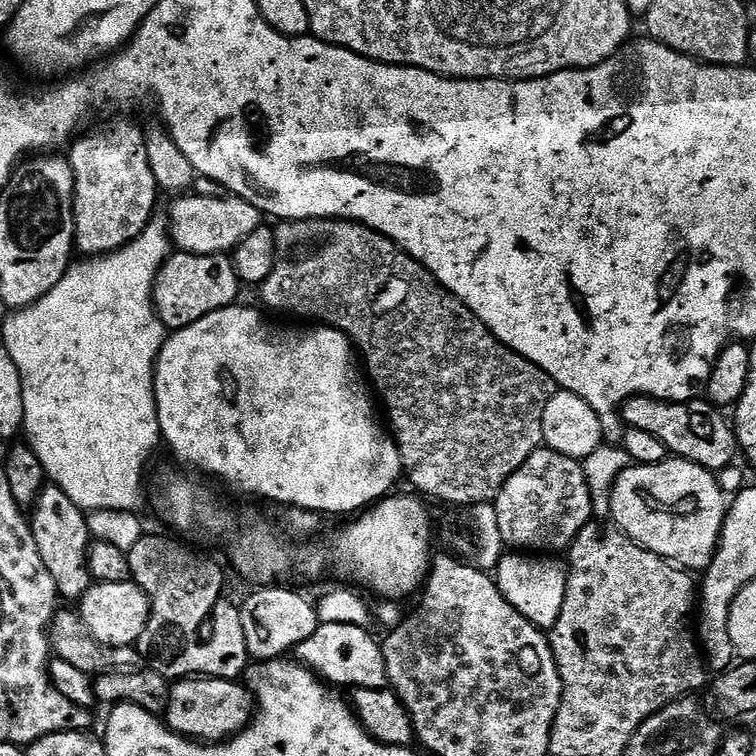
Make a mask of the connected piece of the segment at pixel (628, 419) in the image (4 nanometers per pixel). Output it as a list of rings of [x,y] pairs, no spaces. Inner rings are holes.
[[[631,396],[622,404],[624,409],[624,420],[636,432],[645,432],[656,440],[661,440],[669,448],[673,457],[681,460],[689,460],[698,466],[707,468],[713,474],[720,474],[723,468],[732,464],[732,459],[738,456],[738,441],[735,427],[730,423],[723,411],[715,404],[704,398],[688,400],[686,402],[673,402],[672,400],[659,400],[657,396]]]

